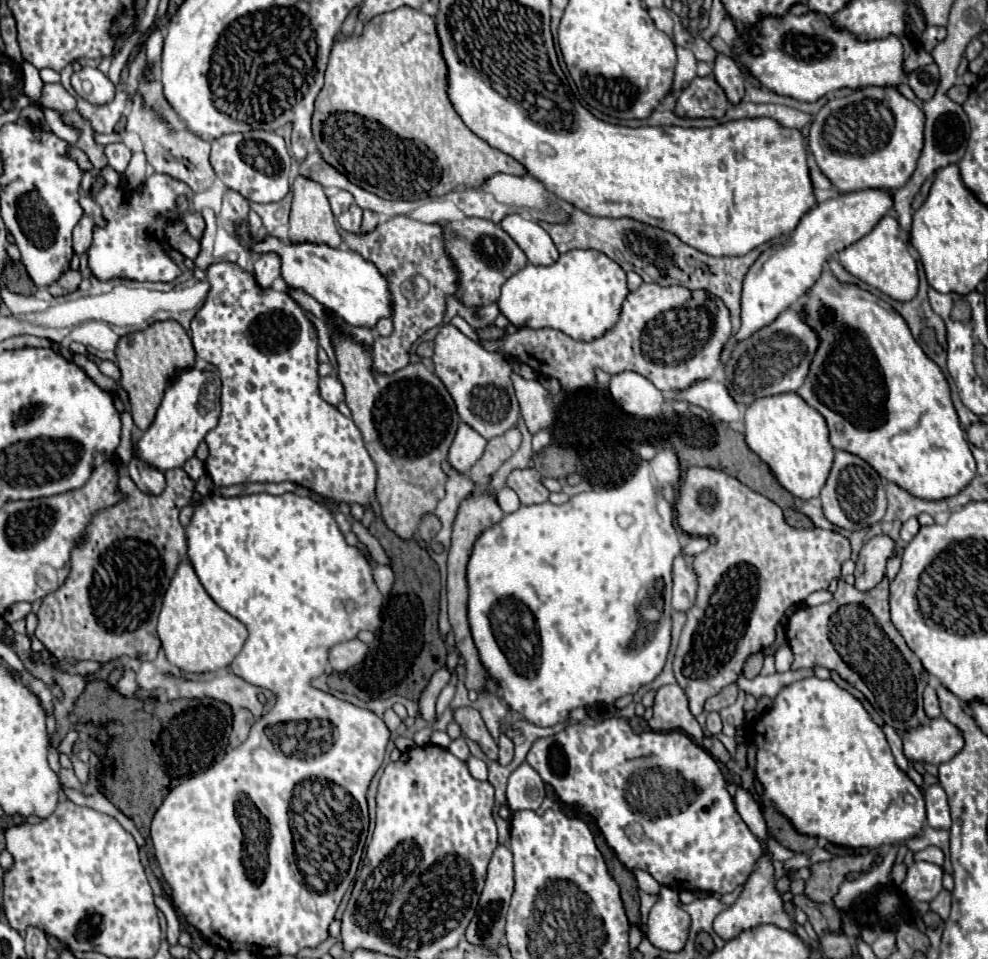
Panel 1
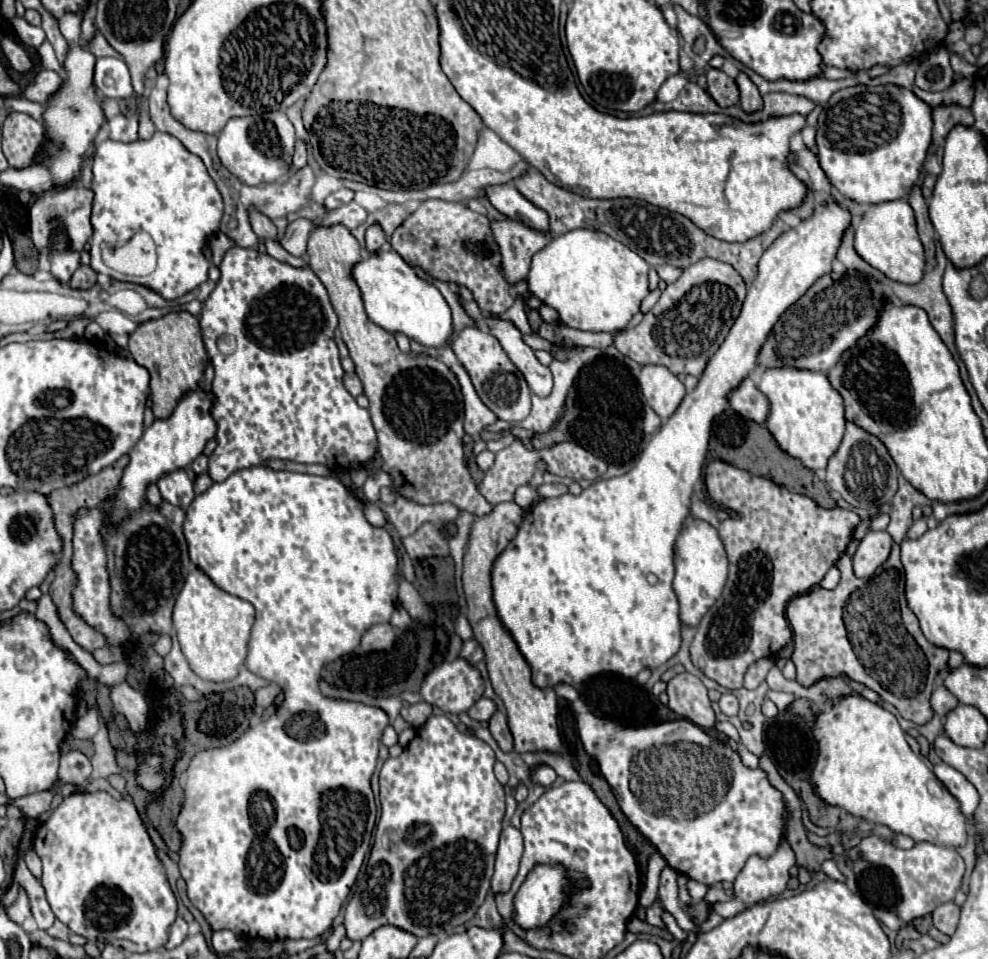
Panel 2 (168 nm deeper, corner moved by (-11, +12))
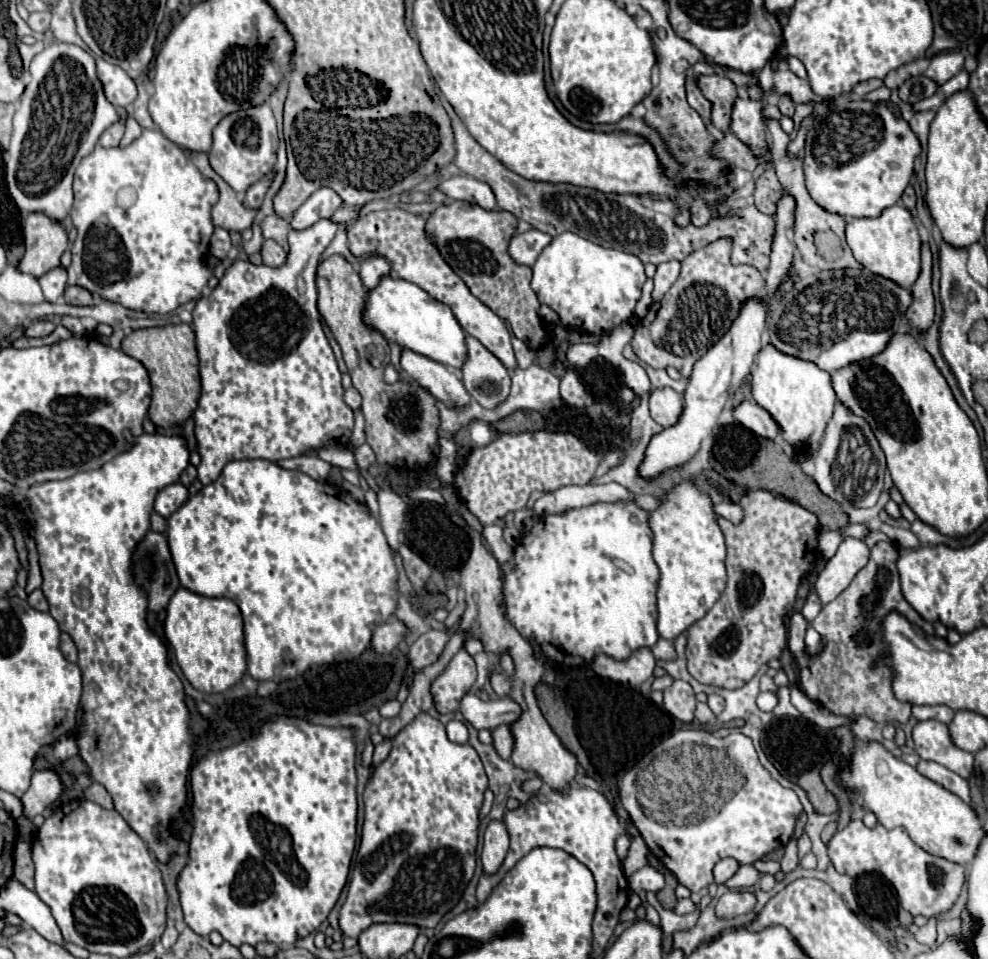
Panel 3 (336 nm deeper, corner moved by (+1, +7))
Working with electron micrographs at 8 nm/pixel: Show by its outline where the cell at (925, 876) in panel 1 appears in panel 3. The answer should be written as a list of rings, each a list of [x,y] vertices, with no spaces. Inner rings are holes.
[[[850,821],[830,839],[828,855],[838,873],[846,873],[850,877],[858,877],[868,871],[882,873],[894,885],[900,905],[912,915],[932,917],[944,913],[958,899],[964,885],[962,865],[926,853],[902,827],[886,831],[882,825],[876,825],[874,829],[868,829],[862,821]]]

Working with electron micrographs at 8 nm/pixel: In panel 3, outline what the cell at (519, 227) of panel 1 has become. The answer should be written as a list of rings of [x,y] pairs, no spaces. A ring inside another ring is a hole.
[[[438,173],[434,179],[438,183],[438,189],[444,191],[450,199],[468,201],[468,203],[480,205],[486,211],[498,209],[496,197],[494,197],[488,183],[482,183],[482,181],[478,181],[474,177],[468,177],[468,175],[452,175],[452,177],[446,179]]]

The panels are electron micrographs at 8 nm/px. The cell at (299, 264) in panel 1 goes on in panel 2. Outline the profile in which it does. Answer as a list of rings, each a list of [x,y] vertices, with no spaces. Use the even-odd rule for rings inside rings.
[[[380,250],[370,254],[364,262],[354,266],[354,280],[362,292],[368,318],[392,334],[404,334],[422,346],[444,348],[448,346],[454,324],[450,306],[438,288],[426,278],[418,276],[416,270],[394,250]]]

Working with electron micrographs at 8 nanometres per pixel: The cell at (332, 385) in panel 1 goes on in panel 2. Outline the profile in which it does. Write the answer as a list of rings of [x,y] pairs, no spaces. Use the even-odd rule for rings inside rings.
[[[346,374],[346,376],[344,376],[344,386],[346,386],[346,390],[348,390],[354,398],[358,398],[360,394],[364,394],[362,382],[360,382],[360,378],[358,378],[356,374]]]

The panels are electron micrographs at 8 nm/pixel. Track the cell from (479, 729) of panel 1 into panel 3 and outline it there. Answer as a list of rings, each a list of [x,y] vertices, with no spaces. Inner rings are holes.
[[[500,725],[500,727],[492,729],[490,733],[492,733],[492,745],[494,745],[496,753],[498,753],[502,759],[510,759],[510,753],[512,753],[512,747],[514,747],[510,729],[508,729],[506,725]]]

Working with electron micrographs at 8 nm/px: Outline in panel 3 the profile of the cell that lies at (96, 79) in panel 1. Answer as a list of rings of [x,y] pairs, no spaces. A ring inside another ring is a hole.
[[[102,59],[96,61],[96,73],[102,83],[104,95],[112,105],[128,107],[136,99],[136,85],[134,81],[118,67],[112,63],[106,63]]]

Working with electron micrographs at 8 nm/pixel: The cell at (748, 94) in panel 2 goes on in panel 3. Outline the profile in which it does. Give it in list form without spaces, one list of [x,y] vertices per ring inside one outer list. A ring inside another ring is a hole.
[[[738,97],[732,109],[732,131],[750,145],[756,155],[768,147],[768,133],[762,121],[762,103],[748,97]]]

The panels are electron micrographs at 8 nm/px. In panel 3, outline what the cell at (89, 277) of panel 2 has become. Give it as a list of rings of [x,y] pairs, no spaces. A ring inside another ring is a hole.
[[[68,285],[64,291],[64,299],[70,305],[92,305],[94,303],[90,291],[86,291],[84,287],[78,287],[78,285]]]

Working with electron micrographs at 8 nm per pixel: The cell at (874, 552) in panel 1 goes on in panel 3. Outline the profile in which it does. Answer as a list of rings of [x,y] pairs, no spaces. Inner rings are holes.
[[[846,537],[836,555],[826,563],[816,581],[816,593],[822,603],[836,599],[856,577],[856,573],[866,567],[870,559],[870,547],[862,539]]]

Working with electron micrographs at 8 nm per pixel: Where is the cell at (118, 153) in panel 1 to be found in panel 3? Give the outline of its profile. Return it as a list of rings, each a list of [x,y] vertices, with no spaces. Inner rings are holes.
[[[114,123],[114,125],[110,125],[110,127],[102,133],[100,145],[102,145],[102,147],[116,147],[116,145],[120,145],[122,135],[124,135],[124,125],[122,125],[122,123]]]

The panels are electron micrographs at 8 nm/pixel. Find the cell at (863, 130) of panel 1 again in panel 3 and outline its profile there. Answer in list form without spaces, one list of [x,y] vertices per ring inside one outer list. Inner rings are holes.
[[[866,99],[848,101],[828,109],[824,115],[812,121],[812,129],[806,131],[804,145],[804,175],[806,187],[812,199],[830,213],[844,217],[878,217],[886,207],[892,207],[910,183],[914,161],[922,147],[910,125],[896,115],[884,103],[872,103]]]

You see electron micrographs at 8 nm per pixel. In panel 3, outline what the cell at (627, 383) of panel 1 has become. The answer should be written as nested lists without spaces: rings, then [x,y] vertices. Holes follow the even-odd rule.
[[[670,387],[652,389],[650,391],[650,415],[662,427],[670,427],[670,423],[678,421],[682,411],[682,397]]]

